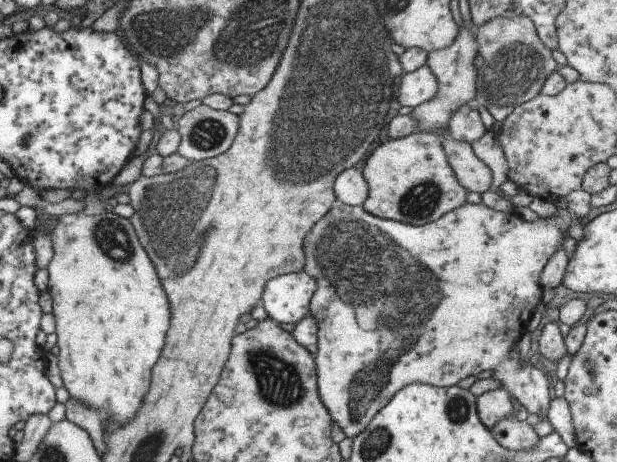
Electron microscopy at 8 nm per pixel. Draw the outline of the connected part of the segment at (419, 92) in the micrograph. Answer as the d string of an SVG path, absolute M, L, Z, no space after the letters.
M424 65L416 71L403 73L398 85L396 99L402 107L415 108L431 97L436 97L438 85L431 69Z

